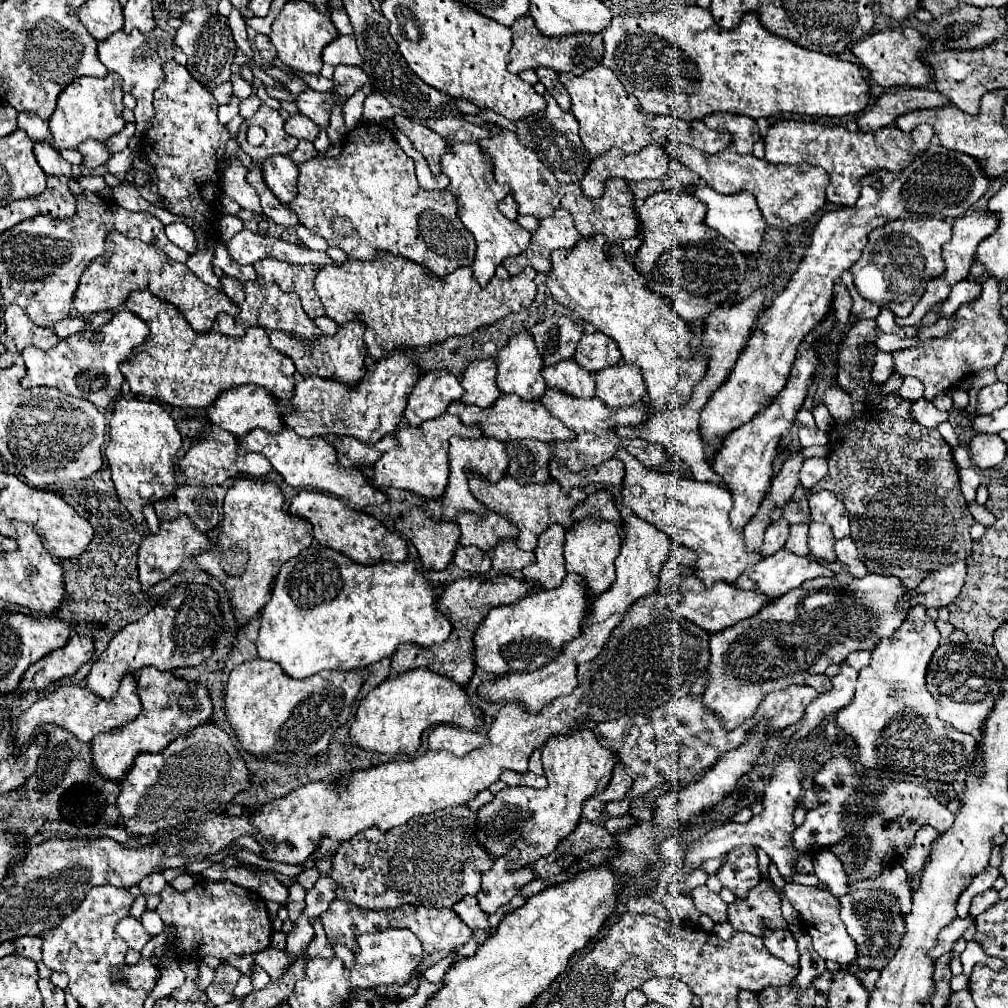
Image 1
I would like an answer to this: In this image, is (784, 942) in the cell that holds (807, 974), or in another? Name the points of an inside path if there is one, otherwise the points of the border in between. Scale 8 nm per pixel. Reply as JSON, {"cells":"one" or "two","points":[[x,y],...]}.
{"cells":"two","points":[[791,928],[793,938],[795,938],[795,940],[797,941],[797,948],[800,954],[799,969]]}

